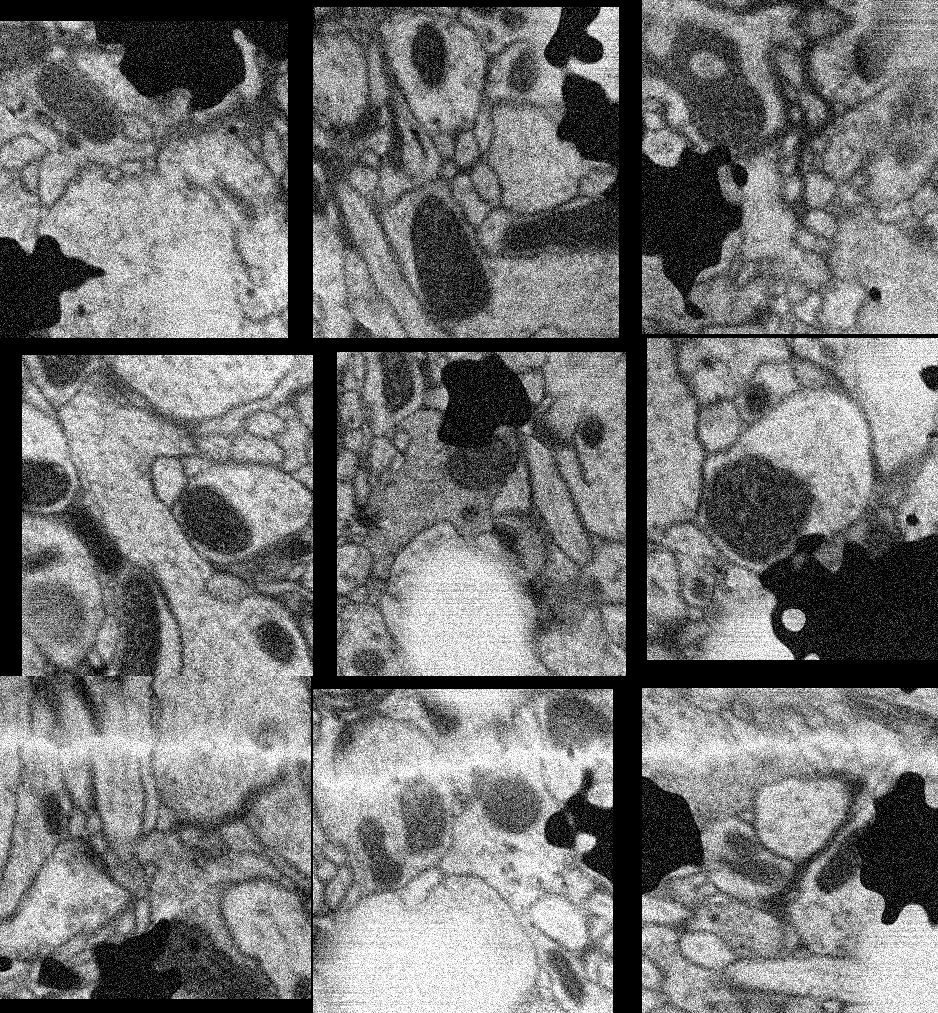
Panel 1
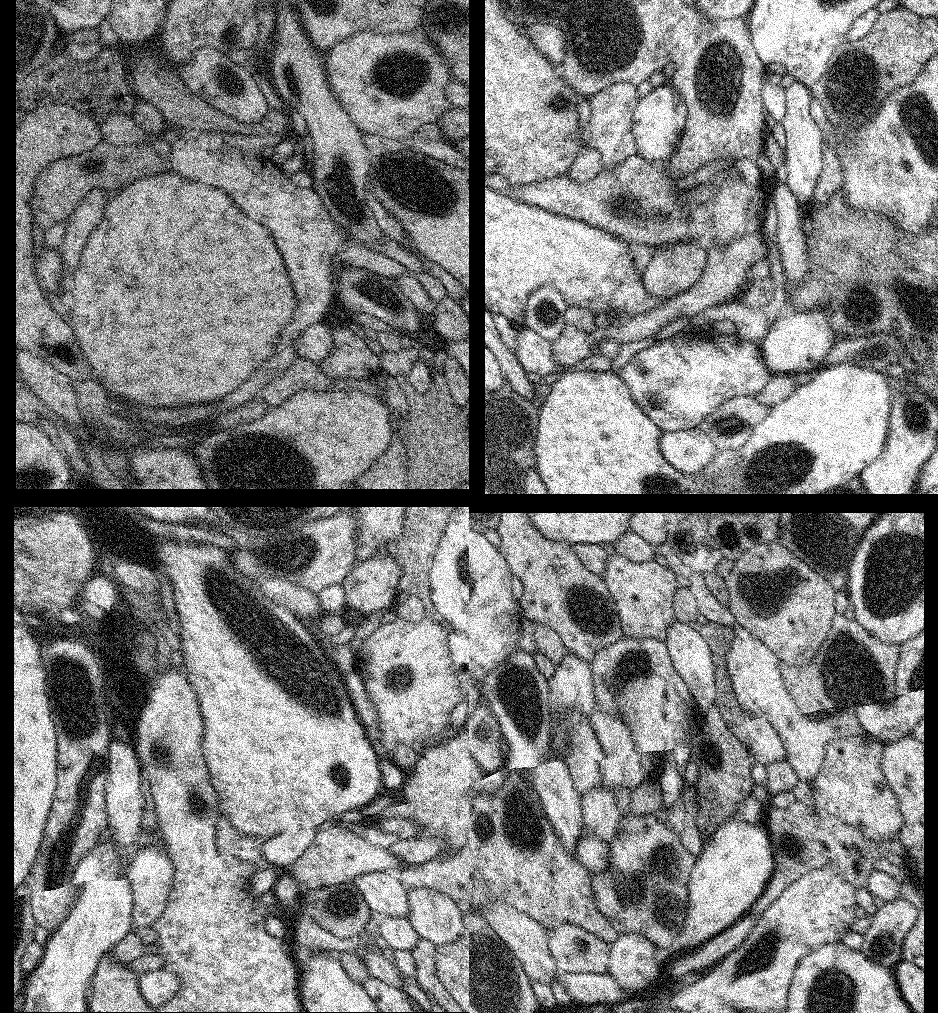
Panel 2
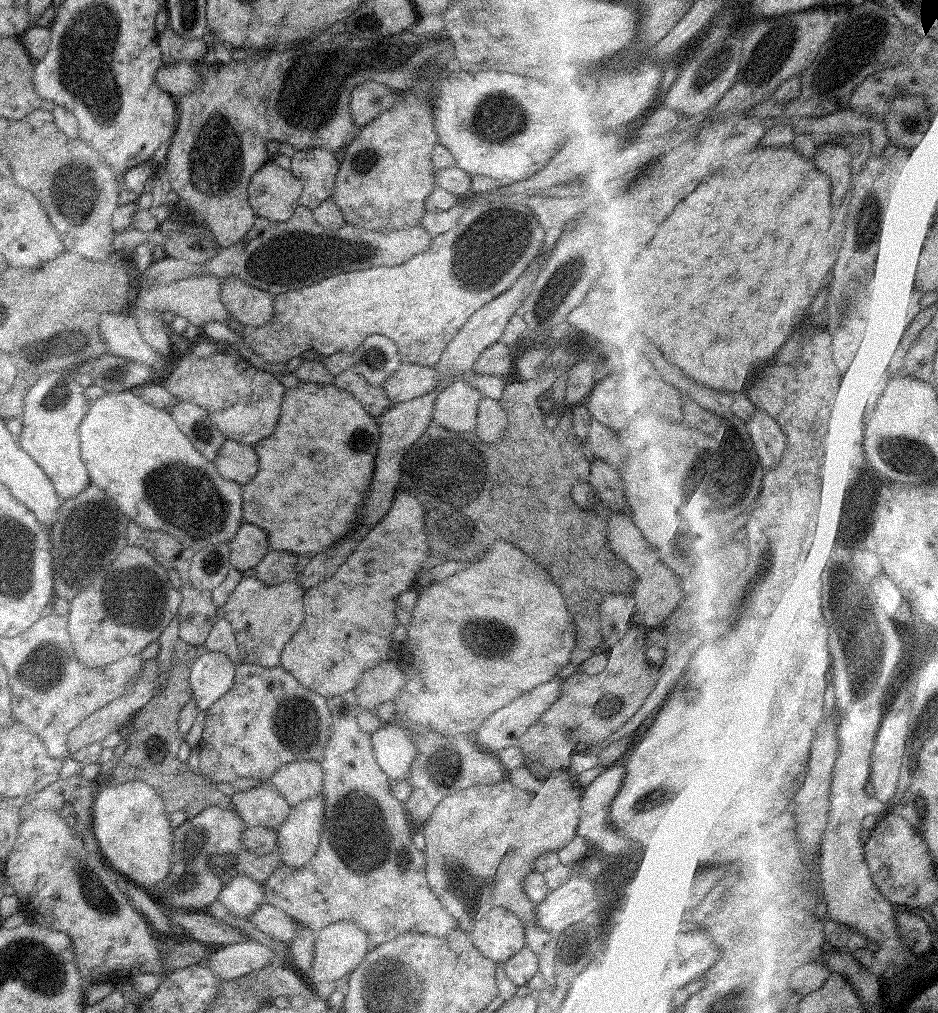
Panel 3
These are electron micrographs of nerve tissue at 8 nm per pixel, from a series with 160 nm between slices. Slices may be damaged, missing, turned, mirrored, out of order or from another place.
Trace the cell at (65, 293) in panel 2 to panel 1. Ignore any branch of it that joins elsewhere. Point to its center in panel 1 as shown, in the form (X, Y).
(59, 166)

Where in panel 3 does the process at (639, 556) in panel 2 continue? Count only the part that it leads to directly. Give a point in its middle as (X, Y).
(277, 568)

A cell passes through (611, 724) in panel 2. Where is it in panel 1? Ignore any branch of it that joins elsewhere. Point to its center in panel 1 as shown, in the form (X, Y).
(564, 779)

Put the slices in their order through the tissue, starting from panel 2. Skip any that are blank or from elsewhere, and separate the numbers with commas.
2, 3, 1

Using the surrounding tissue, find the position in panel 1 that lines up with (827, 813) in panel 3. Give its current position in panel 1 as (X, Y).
(136, 844)

